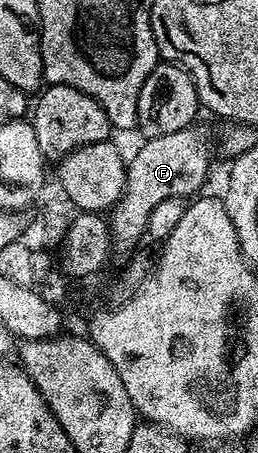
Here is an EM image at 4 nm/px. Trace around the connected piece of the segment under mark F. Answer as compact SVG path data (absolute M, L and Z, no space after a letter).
M189 126L178 130L174 134L166 134L158 138L147 138L144 145L137 150L127 161L126 182L124 183L124 193L120 195L120 201L110 210L110 231L113 241L120 244L127 250L132 250L141 243L140 239L145 239L148 231L148 219L150 210L158 206L158 202L166 202L166 198L192 198L201 191L200 187L208 180L208 167L212 164L212 148L214 152L214 140L208 137L208 132L204 128Z

